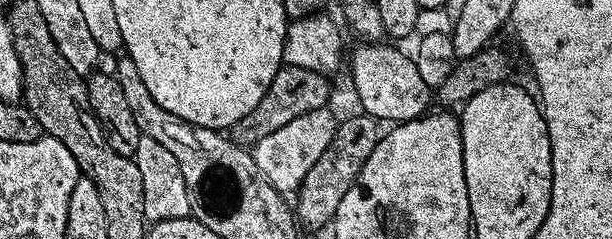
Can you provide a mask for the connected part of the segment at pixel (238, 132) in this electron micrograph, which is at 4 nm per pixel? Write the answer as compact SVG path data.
M283 65L272 77L272 85L260 97L256 109L244 117L232 129L232 138L240 147L253 148L254 144L264 141L268 133L276 133L276 129L288 125L288 121L296 121L296 117L304 117L304 113L312 113L312 109L320 109L327 106L330 99L330 83L325 74L312 69L300 69Z

